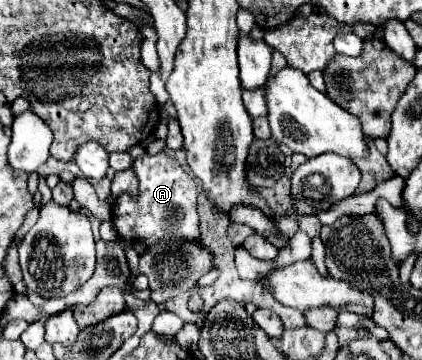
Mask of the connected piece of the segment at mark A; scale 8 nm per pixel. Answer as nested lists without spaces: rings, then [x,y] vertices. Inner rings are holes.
[[[143,153],[141,157],[135,159],[131,167],[139,179],[139,191],[137,199],[131,199],[129,193],[123,193],[117,197],[111,213],[113,213],[113,227],[117,235],[125,241],[143,241],[147,247],[153,245],[155,241],[167,239],[167,237],[183,237],[187,241],[201,241],[201,227],[199,227],[199,213],[197,213],[197,181],[185,173],[185,169],[177,163],[175,157],[167,153]]]

